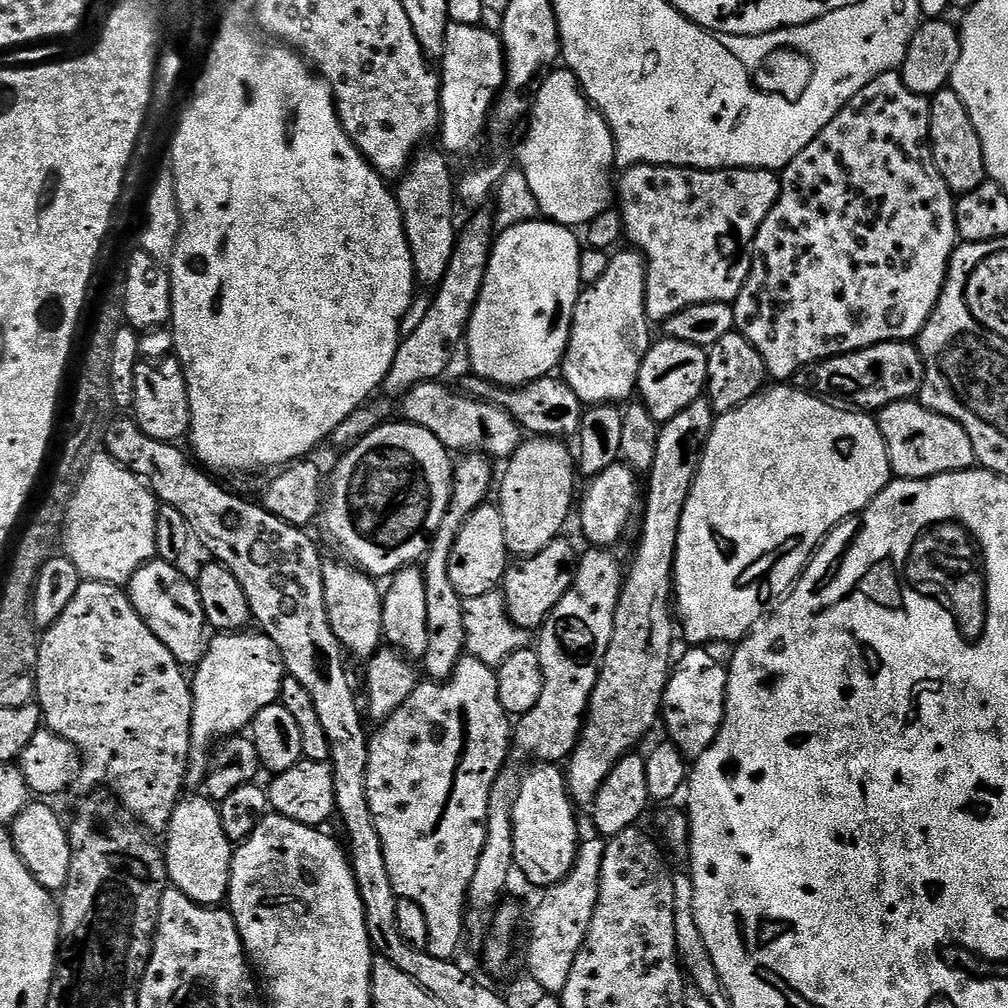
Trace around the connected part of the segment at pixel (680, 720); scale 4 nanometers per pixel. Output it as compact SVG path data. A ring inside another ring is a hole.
M692 646L684 657L675 661L672 675L668 678L668 685L664 691L662 705L662 728L668 731L667 739L675 744L685 757L695 758L700 756L718 738L720 727L724 721L726 710L726 694L728 693L728 669L725 661L715 656L715 651L704 646Z

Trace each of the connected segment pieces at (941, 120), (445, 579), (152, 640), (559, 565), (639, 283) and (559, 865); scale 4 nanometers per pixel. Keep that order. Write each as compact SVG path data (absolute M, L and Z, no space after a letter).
M945 86L930 96L928 140L932 143L934 166L938 166L938 174L946 178L946 186L953 194L976 190L978 186L986 183L988 171L984 161L982 142L978 138L978 130L974 130L974 122L955 87Z
M470 452L459 457L452 474L452 497L446 510L446 518L442 518L442 526L438 526L432 545L428 548L428 555L422 561L426 582L426 654L422 658L422 668L424 664L428 671L427 679L432 682L448 680L468 647L464 621L465 599L458 594L458 590L454 590L454 582L450 582L448 573L450 550L454 550L454 542L466 518L470 518L474 510L486 503L491 488L493 491L492 464L493 461L482 452Z
M84 580L78 586L78 594L74 594L74 598L70 598L70 606L66 606L66 610L62 610L56 623L40 636L40 653L34 669L35 703L42 713L42 720L47 731L66 738L80 753L82 767L78 773L78 780L81 785L84 783L88 790L96 790L104 786L100 784L109 784L113 788L109 789L114 793L116 799L124 805L125 810L131 816L136 817L137 821L152 834L157 834L156 832L167 833L174 810L182 799L180 791L186 788L188 779L188 759L192 749L192 686L189 677L187 675L184 677L184 672L185 669L174 658L174 654L170 654L170 650L166 650L166 646L162 646L162 642L158 642L154 630L150 630L150 626L146 626L146 622L142 622L138 610L134 610L134 606L130 602L127 591L118 584Z
M558 538L546 546L536 556L520 558L504 573L502 595L504 604L508 607L508 617L519 628L536 630L543 625L545 618L552 613L554 606L566 594L572 585L572 577L576 574L578 552L572 549L572 544L565 538Z
M638 250L627 251L617 251L617 256L609 259L606 274L581 291L574 310L562 379L585 406L631 401L638 388L640 367L654 343L646 314L648 264Z
M537 763L533 768L536 769L528 777L525 775L521 779L518 798L514 802L515 867L530 883L537 884L540 890L547 890L570 874L582 835L576 829L577 809L568 795L565 773L554 764Z

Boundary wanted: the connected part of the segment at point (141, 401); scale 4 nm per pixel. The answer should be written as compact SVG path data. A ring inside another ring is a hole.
M171 354L137 363L131 411L134 413L137 426L158 442L180 442L183 436L185 439L189 435L192 426L190 394L186 386L184 368L177 356Z

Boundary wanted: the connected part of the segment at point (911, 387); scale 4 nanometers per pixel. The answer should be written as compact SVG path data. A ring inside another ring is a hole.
M891 340L808 364L796 372L794 384L812 396L827 398L856 410L879 410L899 400L919 397L923 377L924 363L919 347L912 342Z

